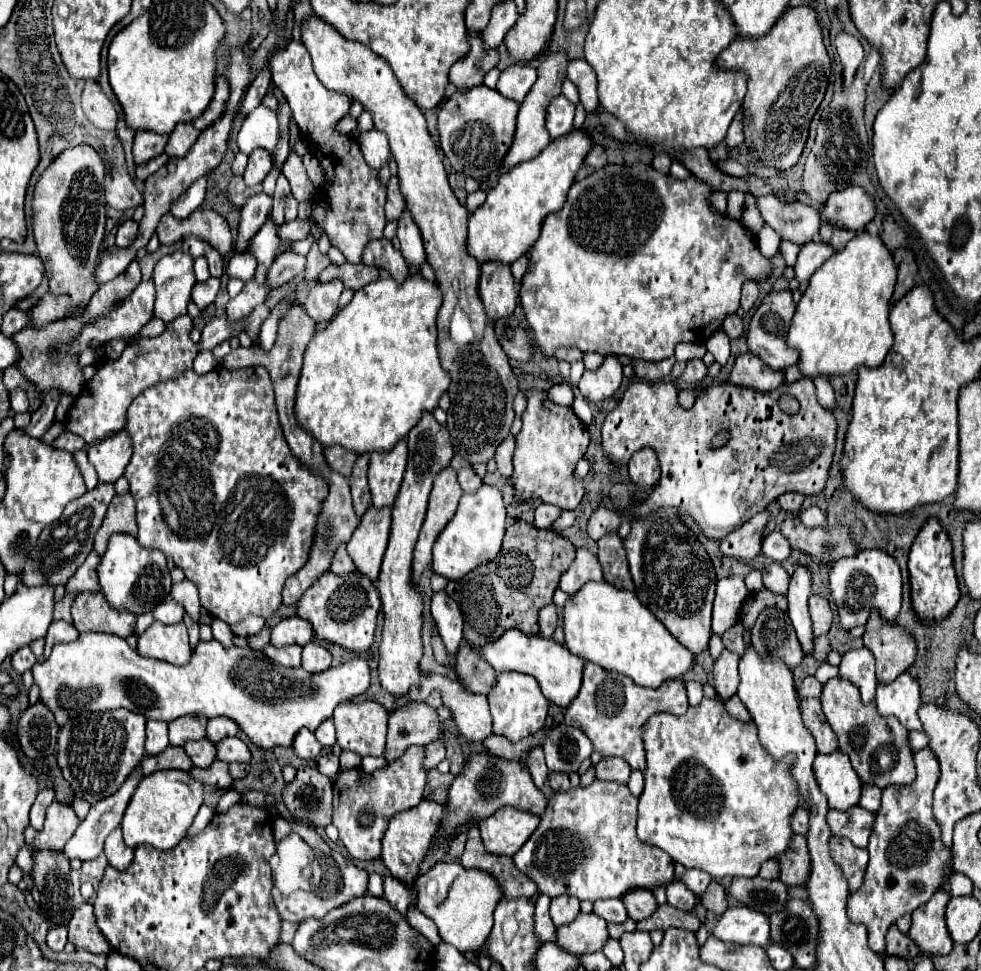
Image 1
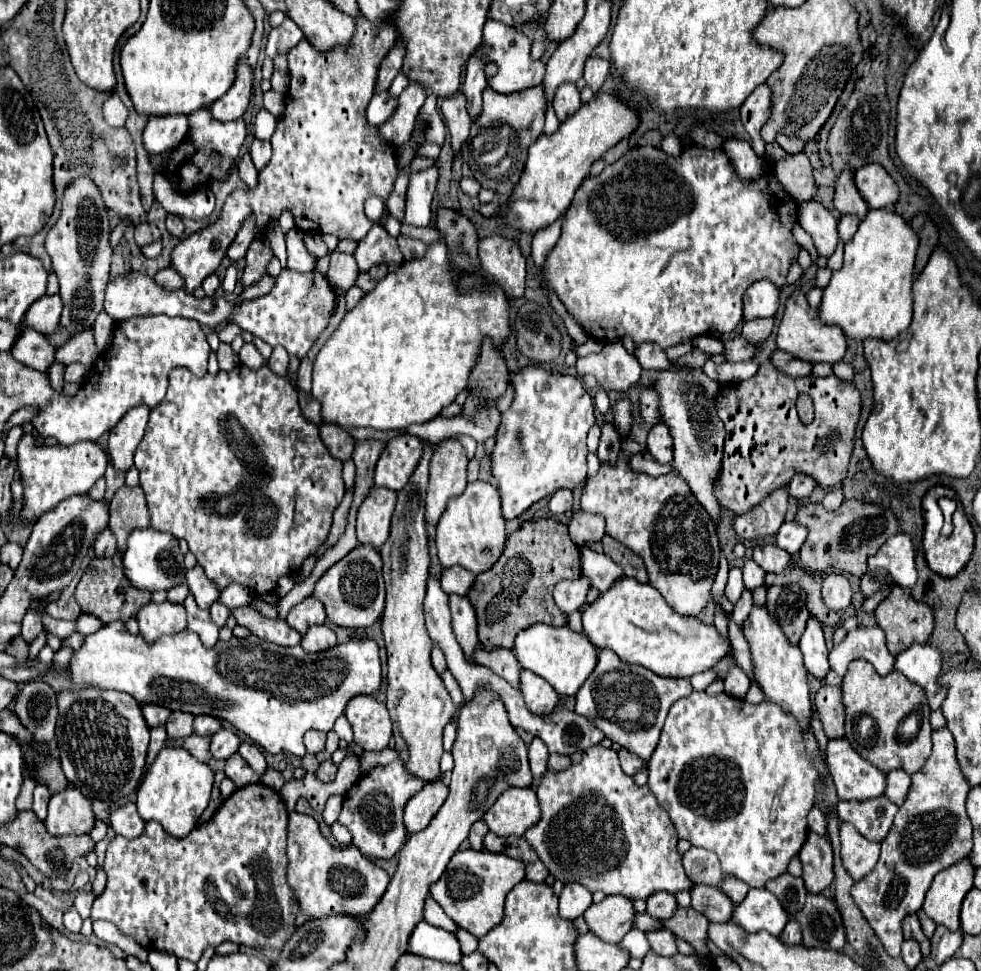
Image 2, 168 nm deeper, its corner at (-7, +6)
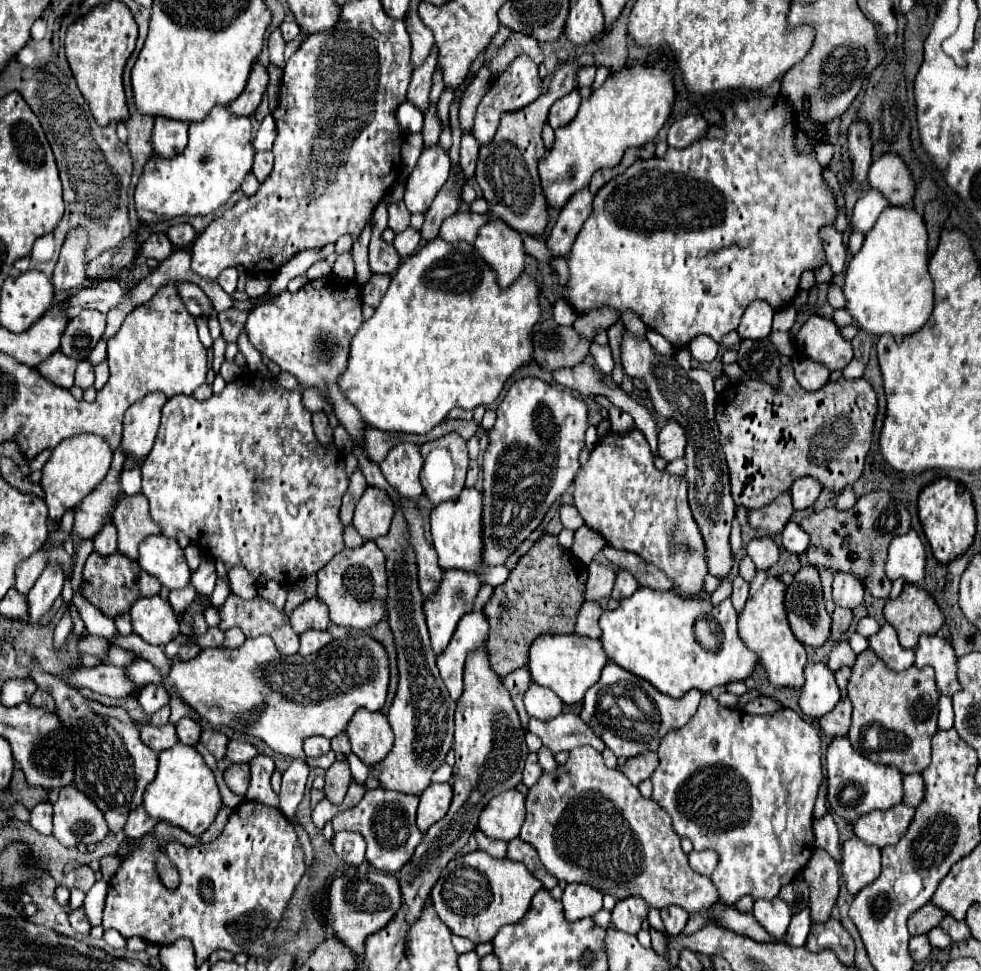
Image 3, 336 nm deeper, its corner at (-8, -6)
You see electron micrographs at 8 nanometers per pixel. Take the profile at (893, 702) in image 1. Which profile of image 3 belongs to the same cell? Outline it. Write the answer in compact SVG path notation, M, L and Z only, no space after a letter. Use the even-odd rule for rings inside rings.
M921 635L915 651L915 665L919 669L925 665L931 665L935 669L939 693L955 695L961 689L961 683L957 679L957 655L947 639L941 639L939 635Z

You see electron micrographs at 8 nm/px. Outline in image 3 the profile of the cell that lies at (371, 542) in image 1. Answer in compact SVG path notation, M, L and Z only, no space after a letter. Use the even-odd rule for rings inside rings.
M367 487L363 497L355 505L353 527L359 531L363 539L377 539L387 535L391 517L395 513L391 497L377 487Z

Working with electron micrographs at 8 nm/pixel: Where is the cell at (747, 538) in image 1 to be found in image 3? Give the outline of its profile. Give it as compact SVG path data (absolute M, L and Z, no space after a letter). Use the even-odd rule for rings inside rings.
M785 491L781 493L773 503L769 503L767 507L755 509L749 515L749 523L755 529L765 529L769 535L777 535L783 531L785 523L789 521L793 513L793 503L791 503L791 493Z

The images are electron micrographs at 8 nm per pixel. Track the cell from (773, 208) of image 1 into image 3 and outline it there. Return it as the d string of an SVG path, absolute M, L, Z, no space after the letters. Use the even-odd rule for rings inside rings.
M823 227L821 239L823 239L825 253L827 253L827 265L831 267L833 275L839 275L847 259L847 245L843 243L843 235L835 227Z

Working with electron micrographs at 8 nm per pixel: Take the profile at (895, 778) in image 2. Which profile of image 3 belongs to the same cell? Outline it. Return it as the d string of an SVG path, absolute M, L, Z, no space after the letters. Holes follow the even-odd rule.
M921 773L905 775L903 781L905 781L905 799L903 799L903 803L911 805L911 807L917 807L923 801L923 795L925 795L925 783L923 783Z

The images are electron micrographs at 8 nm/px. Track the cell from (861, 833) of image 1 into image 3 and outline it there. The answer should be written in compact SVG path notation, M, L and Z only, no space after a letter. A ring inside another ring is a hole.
M901 803L887 811L875 811L867 817L861 817L857 823L853 823L853 829L855 835L867 841L869 845L887 847L887 845L895 845L895 841L899 841L907 833L913 815L915 809Z

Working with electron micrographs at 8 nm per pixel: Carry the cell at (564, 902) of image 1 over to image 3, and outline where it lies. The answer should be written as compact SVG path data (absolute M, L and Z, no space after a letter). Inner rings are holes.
M571 883L563 891L563 907L567 921L593 917L603 907L603 895L599 889L583 883Z

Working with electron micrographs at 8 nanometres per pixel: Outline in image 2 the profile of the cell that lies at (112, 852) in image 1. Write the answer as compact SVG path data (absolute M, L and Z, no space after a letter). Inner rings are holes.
M124 805L122 809L114 811L110 815L110 825L116 835L122 835L126 839L138 839L144 831L144 821L136 813L136 805Z

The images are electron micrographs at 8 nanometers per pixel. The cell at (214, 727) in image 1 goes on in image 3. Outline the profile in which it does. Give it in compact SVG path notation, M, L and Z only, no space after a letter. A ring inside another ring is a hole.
M189 717L179 719L177 725L175 725L175 729L177 729L177 737L179 737L179 741L181 741L183 745L195 745L197 739L201 737L201 727L199 727L199 723L191 721Z

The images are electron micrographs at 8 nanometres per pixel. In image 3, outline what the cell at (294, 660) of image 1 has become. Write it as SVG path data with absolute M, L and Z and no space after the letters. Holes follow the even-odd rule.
M231 593L227 597L227 601L223 603L223 607L219 609L219 619L221 619L219 621L219 629L223 629L223 631L227 631L231 627L239 627L245 633L245 637L269 635L281 655L295 655L297 649L299 649L299 635L289 625L287 613L285 611L279 611L271 601L267 601L267 599L259 597L259 595L253 597L253 599L249 599L249 601L243 601L235 593Z

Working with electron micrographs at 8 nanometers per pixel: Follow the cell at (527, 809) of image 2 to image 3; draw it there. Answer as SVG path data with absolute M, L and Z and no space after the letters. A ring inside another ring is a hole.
M509 789L489 801L479 815L479 829L491 839L511 841L519 835L525 817L525 797L517 789Z

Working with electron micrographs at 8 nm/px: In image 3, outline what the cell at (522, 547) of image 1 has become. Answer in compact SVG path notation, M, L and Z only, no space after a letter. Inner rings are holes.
M545 533L527 555L521 557L505 585L499 585L485 605L489 621L489 661L499 677L525 667L529 647L539 635L565 635L575 631L575 617L585 601L587 573L577 573L577 559L557 545L557 537Z

